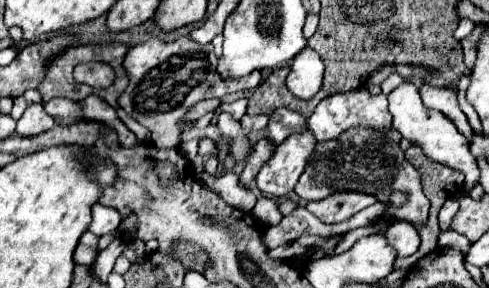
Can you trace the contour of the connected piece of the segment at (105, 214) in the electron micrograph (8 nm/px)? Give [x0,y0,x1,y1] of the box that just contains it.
[88,204,120,236]

